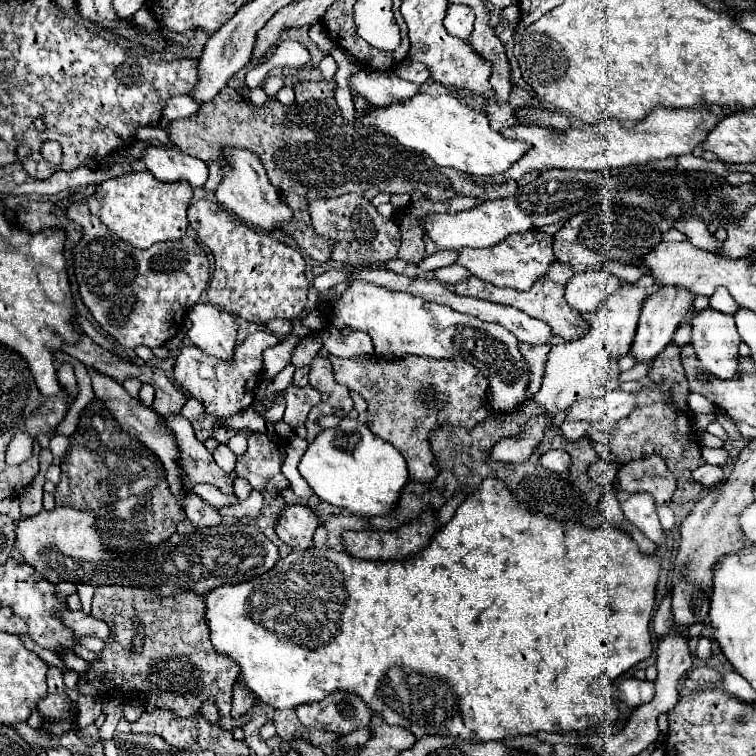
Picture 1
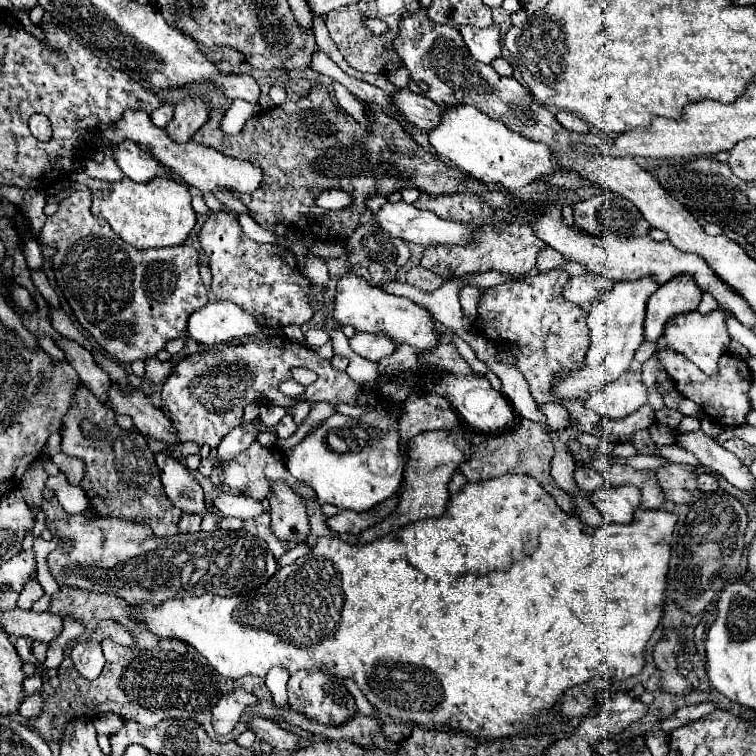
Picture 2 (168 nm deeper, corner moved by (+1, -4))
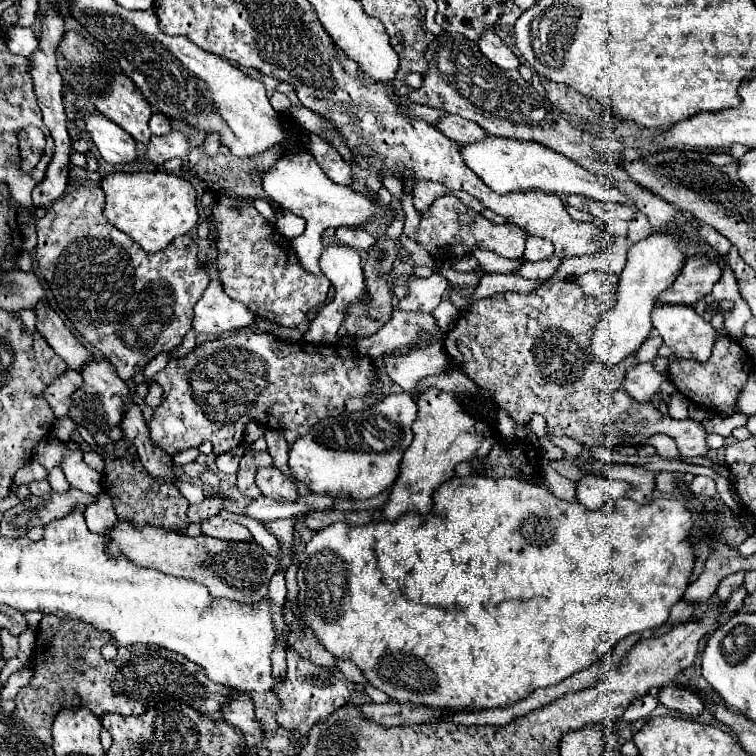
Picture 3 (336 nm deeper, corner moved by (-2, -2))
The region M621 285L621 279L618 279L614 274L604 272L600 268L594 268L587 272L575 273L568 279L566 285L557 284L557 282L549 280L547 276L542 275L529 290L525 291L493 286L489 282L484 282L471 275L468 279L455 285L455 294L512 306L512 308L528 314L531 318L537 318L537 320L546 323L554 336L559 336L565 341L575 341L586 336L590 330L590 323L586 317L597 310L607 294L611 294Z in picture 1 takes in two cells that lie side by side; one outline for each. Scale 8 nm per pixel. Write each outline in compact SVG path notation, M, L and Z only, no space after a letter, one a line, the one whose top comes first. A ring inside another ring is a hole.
M600 268L575 273L565 285L566 302L588 317L597 310L607 294L611 294L621 285L621 279Z
M473 275L468 279L460 281L455 285L455 294L466 297L480 298L487 300L487 302L494 302L496 304L503 304L504 306L512 306L512 308L521 310L531 318L537 318L550 327L551 333L554 336L559 336L565 341L580 340L586 336L590 330L590 323L588 318L580 314L578 310L574 310L566 302L565 285L557 284L549 280L547 276L542 275L529 290L520 291L510 288L501 288L499 286L490 285L489 282L484 282L480 278Z

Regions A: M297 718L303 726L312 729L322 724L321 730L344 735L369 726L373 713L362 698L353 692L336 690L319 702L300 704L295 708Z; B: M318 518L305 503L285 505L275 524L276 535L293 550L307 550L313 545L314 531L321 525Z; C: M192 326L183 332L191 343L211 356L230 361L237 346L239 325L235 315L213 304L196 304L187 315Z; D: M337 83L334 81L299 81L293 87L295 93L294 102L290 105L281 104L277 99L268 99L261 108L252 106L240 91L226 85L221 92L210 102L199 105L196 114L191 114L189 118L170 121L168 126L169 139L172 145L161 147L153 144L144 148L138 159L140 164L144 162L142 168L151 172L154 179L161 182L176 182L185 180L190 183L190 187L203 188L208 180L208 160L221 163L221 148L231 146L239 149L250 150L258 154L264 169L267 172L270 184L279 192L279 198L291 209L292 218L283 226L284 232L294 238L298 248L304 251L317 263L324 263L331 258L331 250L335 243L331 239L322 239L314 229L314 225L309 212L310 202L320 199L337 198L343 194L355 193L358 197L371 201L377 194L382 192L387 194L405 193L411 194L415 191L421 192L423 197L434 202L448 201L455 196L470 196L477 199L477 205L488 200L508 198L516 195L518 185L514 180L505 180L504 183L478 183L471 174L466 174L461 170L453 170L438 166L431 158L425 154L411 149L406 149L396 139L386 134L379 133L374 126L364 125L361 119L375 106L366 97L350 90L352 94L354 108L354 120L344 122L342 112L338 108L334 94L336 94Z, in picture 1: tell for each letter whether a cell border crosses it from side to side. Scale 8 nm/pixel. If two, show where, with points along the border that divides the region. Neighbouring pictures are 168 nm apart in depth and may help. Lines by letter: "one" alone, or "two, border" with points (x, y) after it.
A: one
B: one
C: one
D: two, border (171, 145), (177, 146), (184, 153), (198, 157), (205, 163)

